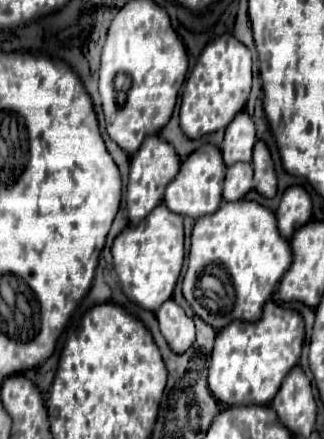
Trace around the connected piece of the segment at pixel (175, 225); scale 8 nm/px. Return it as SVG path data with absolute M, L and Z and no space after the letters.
M165 204L155 206L145 220L135 226L127 226L115 238L111 254L123 292L145 310L155 312L161 302L171 298L175 282L183 268L183 216L171 212Z

